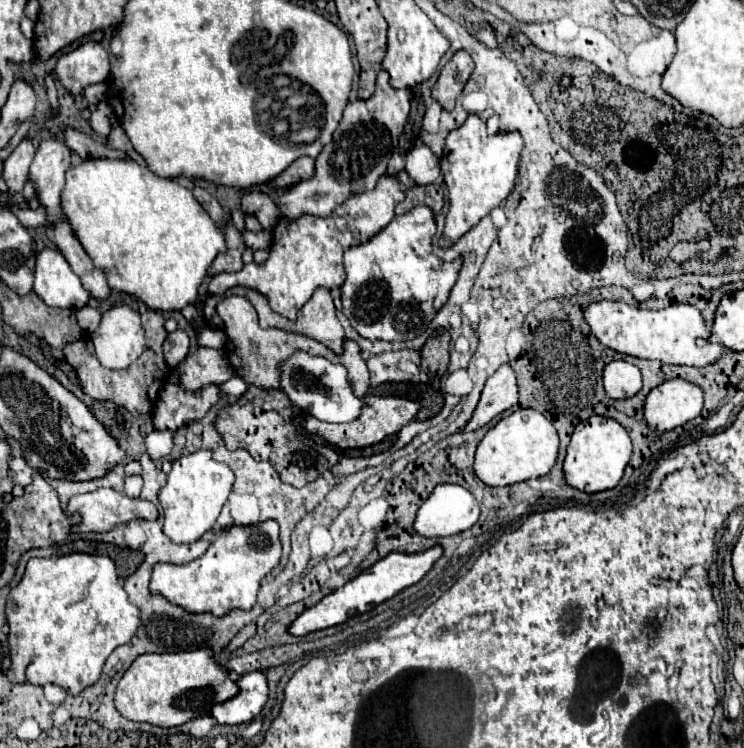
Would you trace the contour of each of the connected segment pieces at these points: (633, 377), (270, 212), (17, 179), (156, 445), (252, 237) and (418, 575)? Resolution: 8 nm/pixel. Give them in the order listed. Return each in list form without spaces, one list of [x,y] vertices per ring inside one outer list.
[[[610,361],[604,367],[602,381],[610,399],[626,399],[642,389],[640,369],[626,361]]]
[[[248,191],[242,195],[242,211],[246,215],[254,215],[264,229],[272,229],[280,215],[274,201],[262,191]]]
[[[22,139],[20,145],[12,151],[12,155],[4,161],[2,177],[4,177],[6,185],[12,191],[16,191],[16,193],[22,191],[22,187],[24,187],[24,183],[28,179],[28,167],[32,163],[34,153],[36,153],[36,149],[34,149],[32,141],[30,139]]]
[[[154,429],[152,433],[146,435],[146,449],[148,449],[148,455],[152,459],[164,459],[170,451],[172,451],[172,445],[174,445],[174,431],[168,431],[168,429]]]
[[[246,231],[244,233],[244,243],[252,251],[256,251],[256,249],[268,249],[268,245],[270,245],[270,231],[260,231],[260,233]]]
[[[432,547],[424,553],[388,553],[384,559],[376,561],[372,567],[364,569],[358,577],[354,577],[352,581],[348,581],[344,587],[332,591],[330,595],[326,595],[324,599],[320,599],[314,607],[306,609],[302,615],[298,615],[298,619],[288,627],[290,635],[308,635],[312,631],[318,629],[326,629],[338,623],[344,623],[348,617],[370,611],[372,607],[384,603],[386,599],[394,597],[396,593],[400,593],[402,589],[418,583],[434,565],[434,561],[442,555],[442,547]]]

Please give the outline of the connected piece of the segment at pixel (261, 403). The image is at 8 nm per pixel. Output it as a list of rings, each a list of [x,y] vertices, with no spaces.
[[[248,387],[248,391],[238,397],[236,403],[226,405],[218,411],[214,427],[222,435],[226,447],[230,451],[234,449],[246,449],[256,461],[268,461],[280,479],[284,483],[290,483],[294,487],[304,487],[306,483],[318,479],[326,469],[334,467],[338,461],[338,455],[332,447],[326,445],[306,445],[298,439],[296,427],[292,425],[292,403],[288,395],[280,389],[264,389],[260,387]]]

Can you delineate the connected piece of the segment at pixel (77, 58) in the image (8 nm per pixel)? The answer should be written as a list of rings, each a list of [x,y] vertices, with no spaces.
[[[86,41],[58,59],[56,75],[66,91],[70,91],[74,97],[82,97],[84,87],[108,79],[108,51],[96,41]]]

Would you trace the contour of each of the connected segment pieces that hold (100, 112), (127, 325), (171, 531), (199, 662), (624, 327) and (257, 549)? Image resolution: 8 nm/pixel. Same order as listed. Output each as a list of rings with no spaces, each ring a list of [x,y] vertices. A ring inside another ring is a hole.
[[[100,101],[98,103],[98,109],[90,117],[90,127],[100,137],[108,137],[108,133],[110,133],[110,121],[108,121],[110,115],[112,115],[112,109],[108,107],[108,103],[106,101]]]
[[[116,303],[102,313],[92,343],[100,363],[108,369],[124,369],[144,351],[144,329],[140,313],[126,303]]]
[[[202,449],[184,455],[172,463],[166,485],[158,493],[158,501],[164,511],[164,535],[174,543],[194,543],[216,523],[222,505],[226,503],[234,483],[234,473],[228,465],[212,459],[212,453]]]
[[[208,647],[184,653],[140,655],[118,683],[114,701],[122,717],[146,721],[158,727],[178,727],[200,715],[210,715],[210,707],[224,703],[238,693],[238,685],[228,679],[224,667],[214,661]]]
[[[596,301],[588,305],[588,309],[584,311],[584,319],[604,347],[640,359],[706,367],[720,359],[726,351],[722,345],[710,343],[710,329],[704,325],[700,311],[684,303],[670,305],[662,311],[650,311],[632,307],[624,301]]]
[[[264,521],[250,527],[232,525],[224,529],[208,551],[192,563],[156,563],[150,579],[150,593],[166,597],[172,605],[178,605],[190,613],[212,613],[222,617],[232,609],[246,611],[254,607],[260,581],[278,565],[280,555],[282,547],[278,541],[276,521]]]

